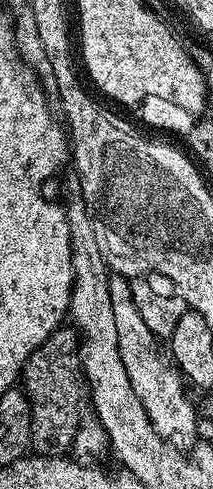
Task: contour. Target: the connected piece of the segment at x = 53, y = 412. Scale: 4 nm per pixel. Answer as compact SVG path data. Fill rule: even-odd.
M69 325L58 327L50 339L29 355L19 379L22 384L25 382L25 395L29 398L27 422L32 446L41 453L68 452L83 418L81 402L87 399L76 330Z

